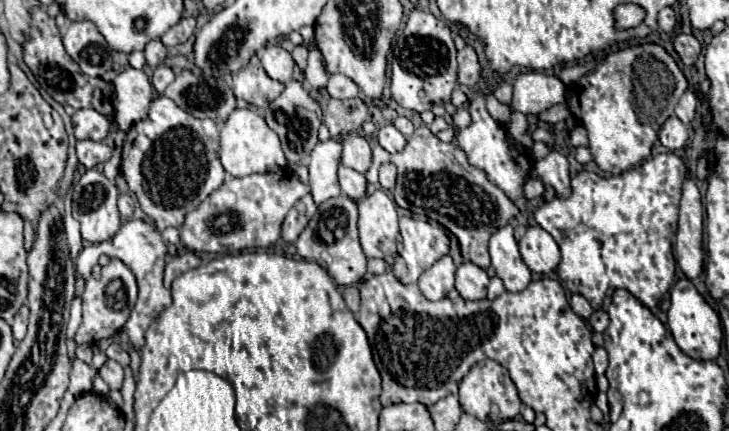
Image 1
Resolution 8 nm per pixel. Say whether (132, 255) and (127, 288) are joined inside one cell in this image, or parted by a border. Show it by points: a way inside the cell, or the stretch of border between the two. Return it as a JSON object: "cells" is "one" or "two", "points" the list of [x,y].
{"cells":"two","points":[[110,258],[123,261],[136,276],[138,284],[137,301],[123,330]]}

